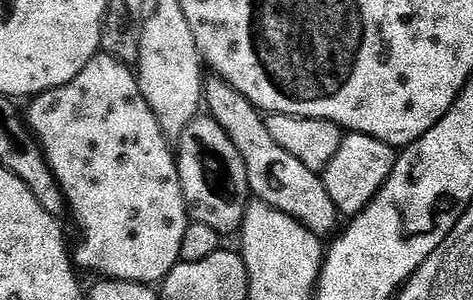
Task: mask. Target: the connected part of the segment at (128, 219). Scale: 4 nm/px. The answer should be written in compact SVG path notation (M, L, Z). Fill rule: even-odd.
M101 52L70 80L70 84L58 87L57 90L48 90L45 94L37 94L31 99L28 114L26 110L26 122L30 127L35 139L40 143L41 150L44 151L44 159L48 161L48 167L52 169L52 175L56 177L56 182L60 185L60 190L64 193L64 201L70 214L76 217L78 225L84 229L84 251L80 254L80 262L84 266L89 266L92 270L97 270L100 276L108 280L117 282L143 282L145 284L163 283L164 277L176 267L180 261L182 252L182 240L186 236L190 225L188 206L184 202L182 184L179 180L179 168L177 159L174 157L173 149L168 148L166 135L160 130L156 117L146 104L146 100L140 92L140 86L136 83L136 77L131 69L128 70L116 58L111 58L108 52Z

